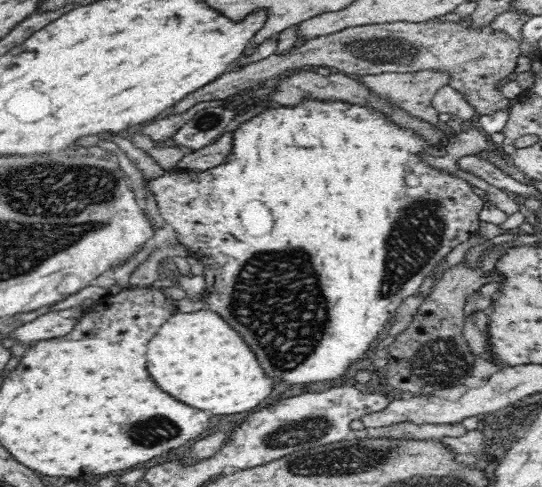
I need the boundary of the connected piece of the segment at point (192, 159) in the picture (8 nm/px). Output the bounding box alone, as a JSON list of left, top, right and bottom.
[161,133,232,173]

